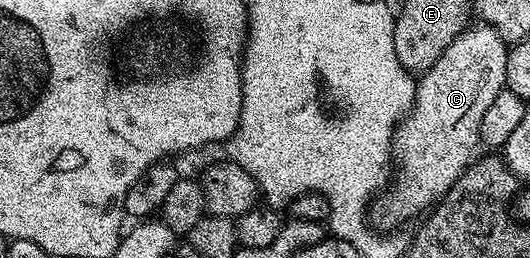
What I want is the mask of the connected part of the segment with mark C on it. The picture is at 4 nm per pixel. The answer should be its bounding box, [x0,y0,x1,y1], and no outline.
[370,24,510,228]

